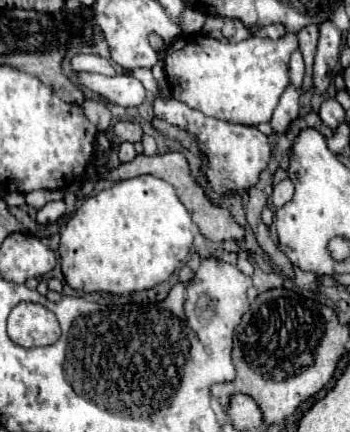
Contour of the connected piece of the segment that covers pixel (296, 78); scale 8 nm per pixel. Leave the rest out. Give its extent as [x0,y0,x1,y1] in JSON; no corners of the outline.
[289,51,305,89]

